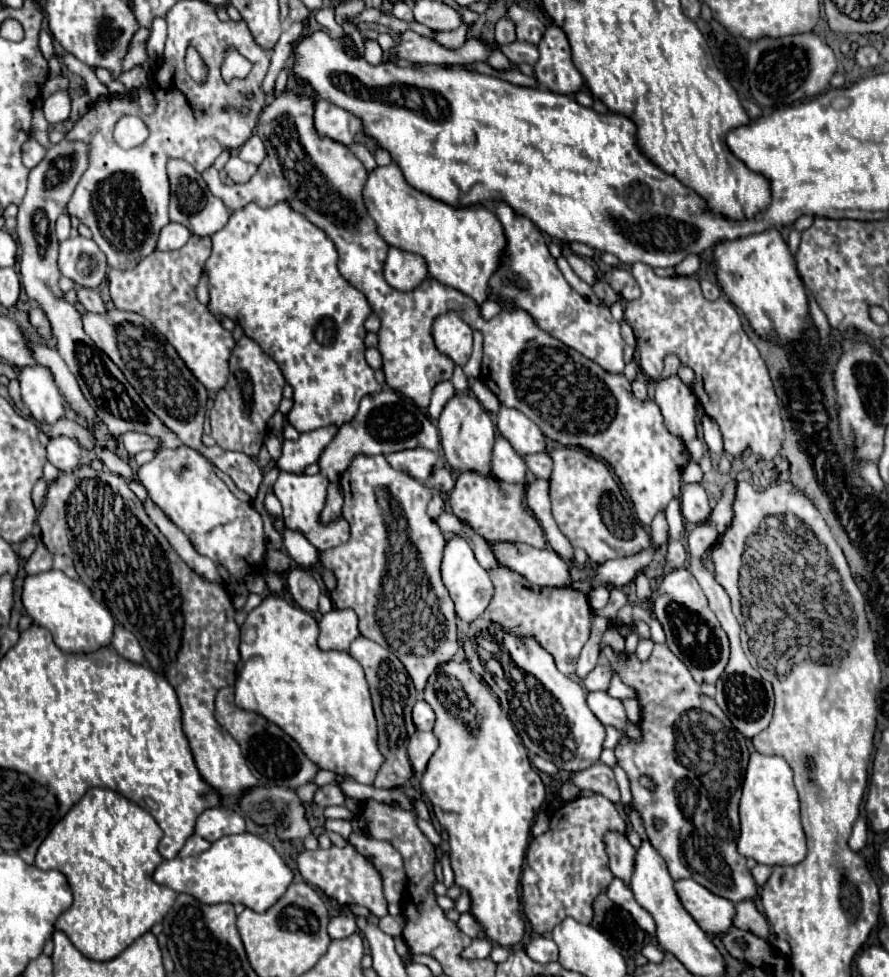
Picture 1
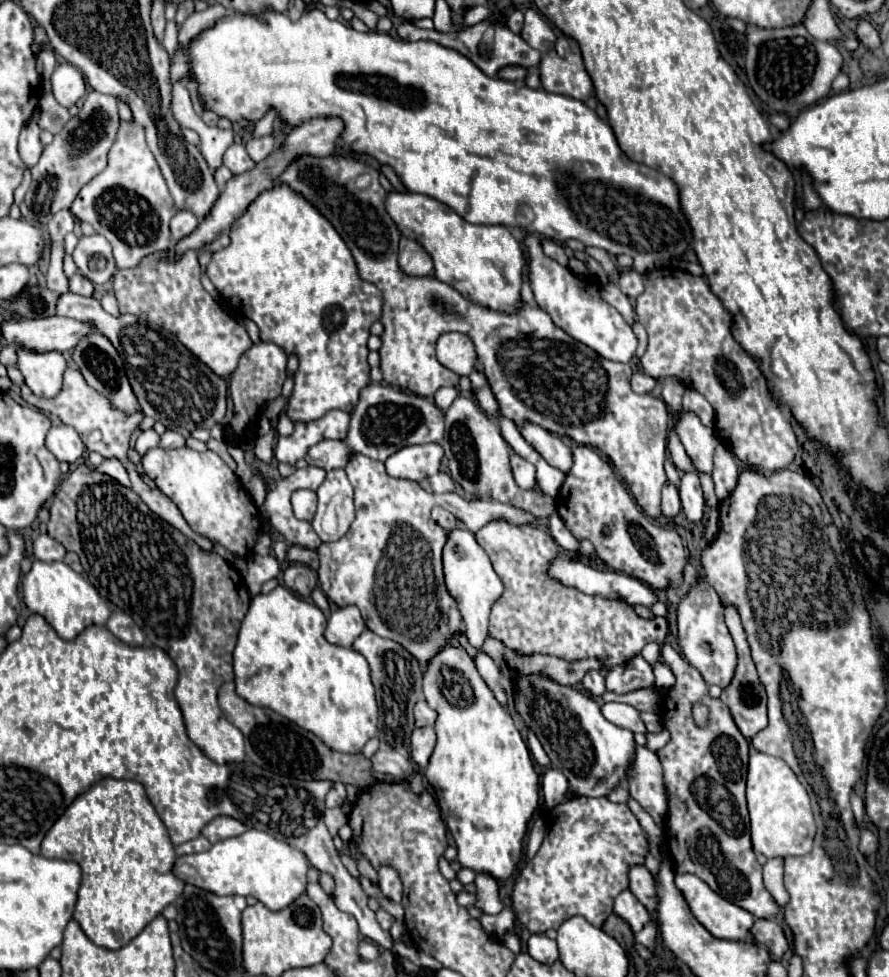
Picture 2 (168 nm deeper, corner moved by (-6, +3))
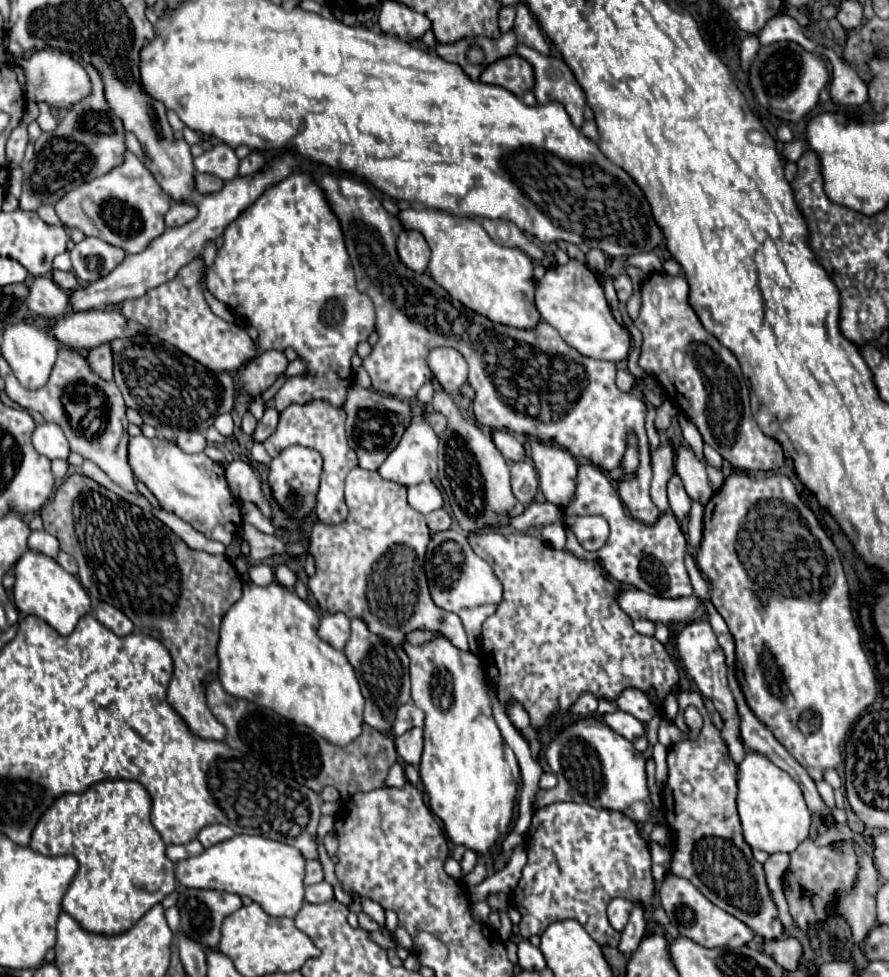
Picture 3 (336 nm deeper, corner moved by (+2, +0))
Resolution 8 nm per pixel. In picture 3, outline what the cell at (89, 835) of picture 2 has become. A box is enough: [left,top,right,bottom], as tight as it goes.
[29,779,175,935]

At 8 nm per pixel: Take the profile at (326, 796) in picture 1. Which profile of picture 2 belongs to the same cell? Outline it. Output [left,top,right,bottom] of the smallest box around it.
[327,782,345,808]

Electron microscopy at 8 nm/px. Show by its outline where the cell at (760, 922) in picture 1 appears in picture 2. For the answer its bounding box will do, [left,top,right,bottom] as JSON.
[751,918,789,960]

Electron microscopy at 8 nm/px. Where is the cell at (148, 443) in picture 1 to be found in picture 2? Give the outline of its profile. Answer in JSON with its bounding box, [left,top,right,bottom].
[159,430,185,448]

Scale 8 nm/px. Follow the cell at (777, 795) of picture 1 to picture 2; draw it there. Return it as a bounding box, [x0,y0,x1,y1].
[746,752,815,858]

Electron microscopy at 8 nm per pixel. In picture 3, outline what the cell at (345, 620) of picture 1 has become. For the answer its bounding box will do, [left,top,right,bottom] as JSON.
[317,613,349,649]

